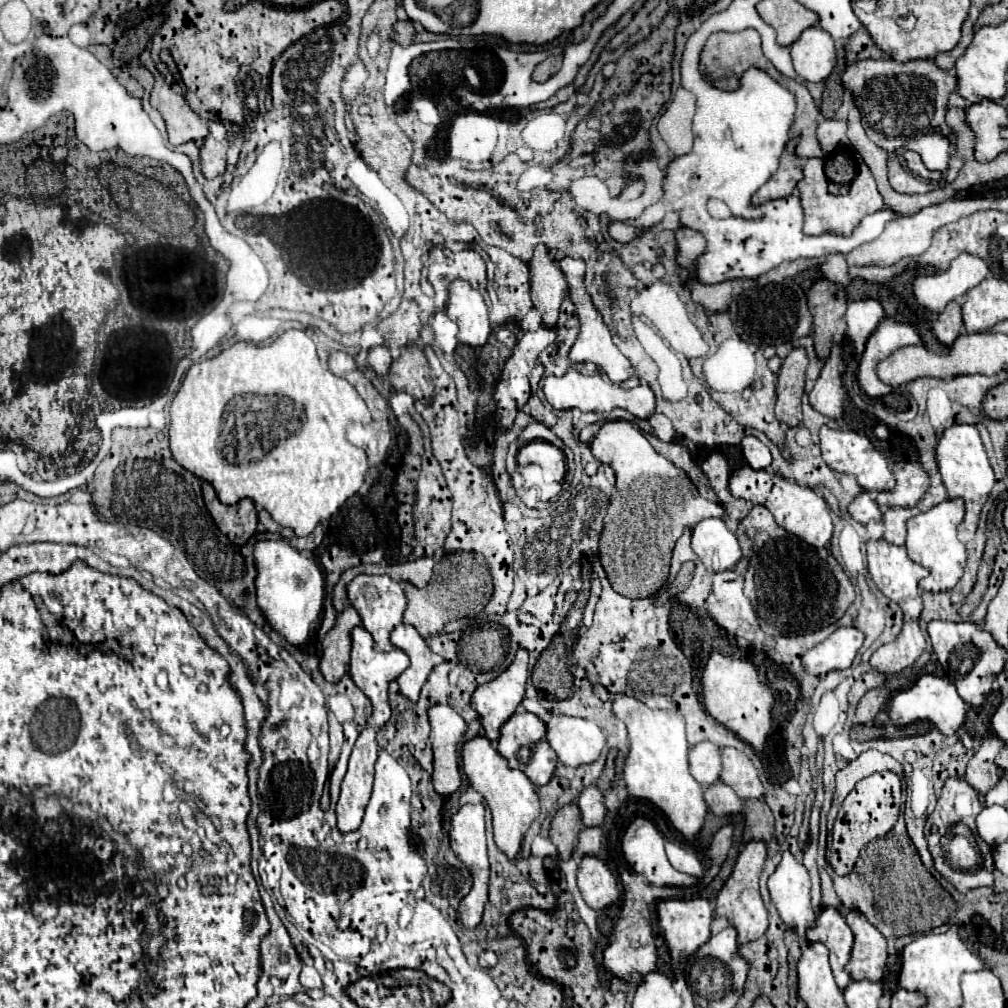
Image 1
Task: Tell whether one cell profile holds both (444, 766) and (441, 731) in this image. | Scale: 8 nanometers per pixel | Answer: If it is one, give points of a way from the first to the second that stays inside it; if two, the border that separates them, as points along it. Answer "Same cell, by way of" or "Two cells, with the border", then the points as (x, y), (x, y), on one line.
Same cell, by way of (442, 749)

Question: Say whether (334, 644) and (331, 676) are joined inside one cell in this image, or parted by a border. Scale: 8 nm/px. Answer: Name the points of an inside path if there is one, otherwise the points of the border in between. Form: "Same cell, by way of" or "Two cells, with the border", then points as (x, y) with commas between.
Same cell, by way of (329, 660)

